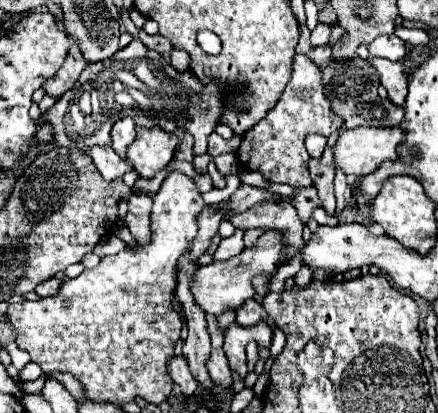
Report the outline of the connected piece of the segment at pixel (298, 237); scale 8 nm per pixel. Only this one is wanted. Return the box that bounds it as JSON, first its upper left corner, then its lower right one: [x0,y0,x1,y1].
[230,203,302,257]

